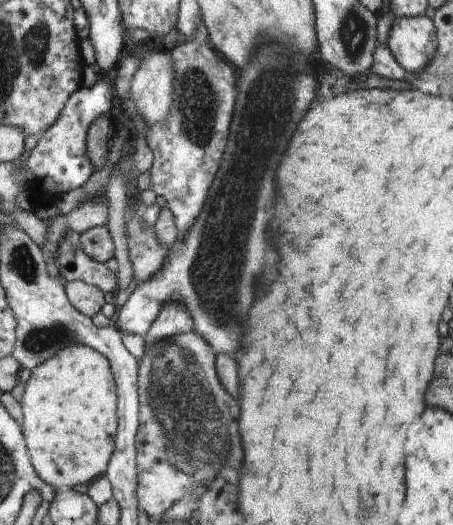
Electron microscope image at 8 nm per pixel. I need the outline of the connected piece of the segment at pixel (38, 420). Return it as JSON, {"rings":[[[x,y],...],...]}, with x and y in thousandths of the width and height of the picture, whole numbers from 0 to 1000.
{"rings":[[[172,653],[128,667],[128,674],[68,705],[44,770],[68,882],[102,922],[130,937],[168,922],[199,922],[236,899],[234,888],[245,880],[260,834],[260,730],[245,691],[227,672]]]}

